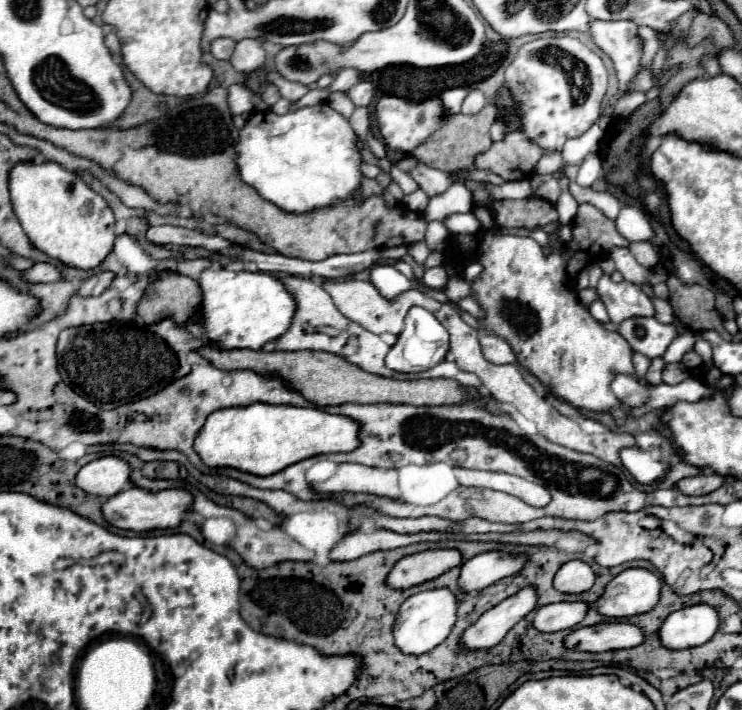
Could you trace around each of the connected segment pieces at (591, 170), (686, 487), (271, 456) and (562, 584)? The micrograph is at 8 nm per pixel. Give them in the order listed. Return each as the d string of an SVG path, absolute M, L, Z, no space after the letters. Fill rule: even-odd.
M591 154L591 156L581 164L575 182L577 182L581 188L589 188L601 174L603 174L603 170L601 170L601 160L599 160L599 156L597 156L597 154Z
M699 474L695 478L685 478L685 480L677 482L677 488L689 496L701 496L701 494L709 494L709 492L721 488L723 484L725 484L725 478L719 474L713 474L713 476Z
M253 402L249 406L233 406L209 414L203 428L197 432L193 450L209 468L229 466L255 476L271 476L311 456L355 450L361 444L359 430L359 422L329 414L317 406L301 408Z
M571 560L559 568L553 586L563 594L581 594L595 584L595 574L589 564L581 560Z

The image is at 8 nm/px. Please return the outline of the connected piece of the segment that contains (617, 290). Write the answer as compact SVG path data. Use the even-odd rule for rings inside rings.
M607 274L599 278L597 292L603 304L607 304L607 312L611 316L613 324L621 324L625 318L635 316L653 316L653 302L647 292L643 292L643 286L631 284L631 282L619 282L615 284Z

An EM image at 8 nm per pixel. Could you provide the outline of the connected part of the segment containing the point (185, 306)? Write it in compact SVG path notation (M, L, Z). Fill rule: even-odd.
M169 272L149 282L143 298L137 302L135 324L147 326L163 316L173 318L177 324L185 324L201 302L199 286L193 278Z

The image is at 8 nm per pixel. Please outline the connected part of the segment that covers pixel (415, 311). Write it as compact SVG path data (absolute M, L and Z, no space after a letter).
M411 308L405 316L405 328L399 334L397 344L389 350L387 358L385 358L385 366L395 370L395 372L403 372L403 374L417 374L417 372L425 372L433 366L437 366L439 362L445 360L445 354L449 350L449 334L447 330L439 324L439 320L425 308Z

